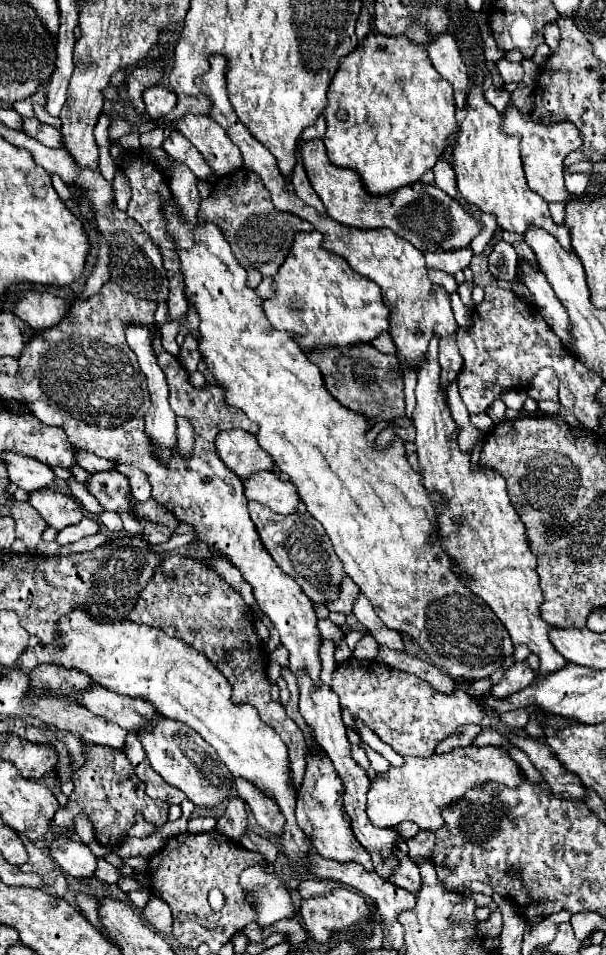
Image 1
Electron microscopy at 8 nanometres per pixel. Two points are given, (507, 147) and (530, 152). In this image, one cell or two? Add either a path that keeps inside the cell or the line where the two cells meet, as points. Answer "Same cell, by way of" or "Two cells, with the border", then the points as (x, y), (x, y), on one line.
Two cells, with the border (502, 114), (501, 133), (519, 138), (522, 166), (528, 186), (541, 195), (548, 204)

